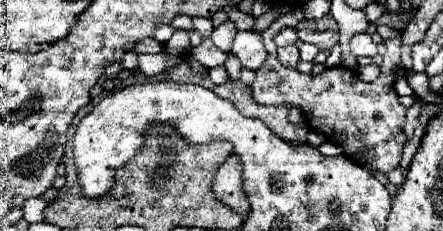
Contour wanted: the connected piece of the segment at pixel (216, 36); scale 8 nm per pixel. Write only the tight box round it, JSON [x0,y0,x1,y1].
[212,21,236,53]

